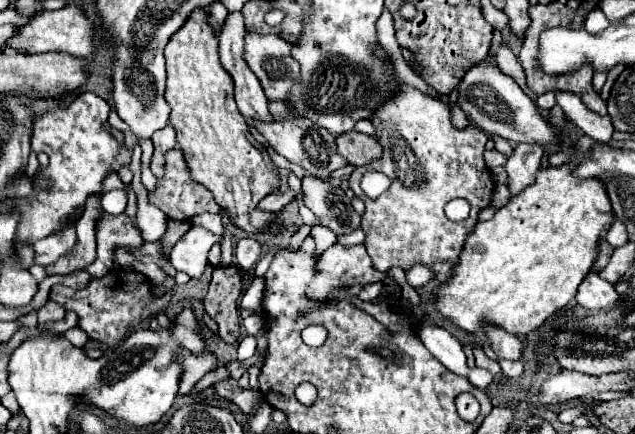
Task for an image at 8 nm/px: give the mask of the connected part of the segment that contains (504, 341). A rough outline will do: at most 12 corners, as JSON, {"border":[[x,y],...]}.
{"border":[[482,325],[498,359],[518,361],[522,343],[500,327]]}

